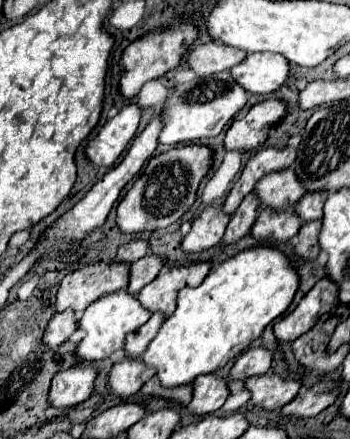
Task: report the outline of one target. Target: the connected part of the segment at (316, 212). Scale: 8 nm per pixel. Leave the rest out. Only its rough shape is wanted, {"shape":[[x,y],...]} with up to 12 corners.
{"shape":[[308,193],[294,213],[302,223],[322,219],[328,193]]}

